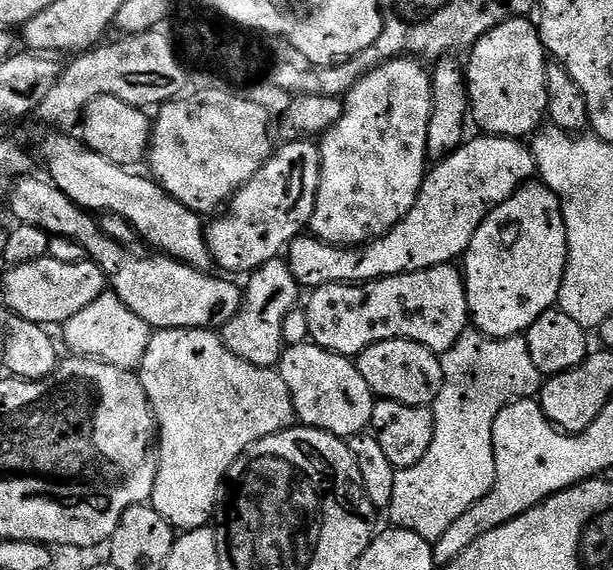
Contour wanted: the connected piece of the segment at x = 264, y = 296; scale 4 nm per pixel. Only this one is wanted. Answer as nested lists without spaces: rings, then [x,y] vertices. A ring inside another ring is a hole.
[[[281,257],[274,258],[259,270],[253,271],[248,281],[250,283],[245,283],[244,286],[242,307],[236,312],[236,316],[232,316],[232,320],[221,326],[220,337],[228,352],[236,352],[240,360],[248,360],[248,364],[274,368],[282,359],[284,320],[286,314],[299,305],[300,287]]]

